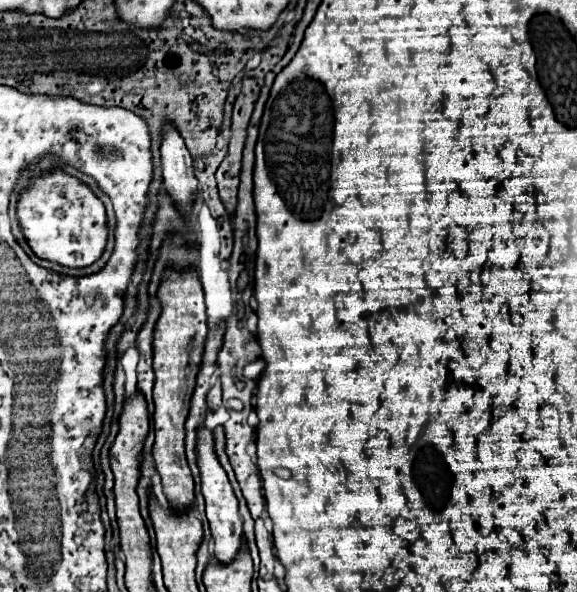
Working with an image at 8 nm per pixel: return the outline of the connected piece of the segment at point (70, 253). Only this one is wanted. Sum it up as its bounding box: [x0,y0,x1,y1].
[17,168,107,268]

